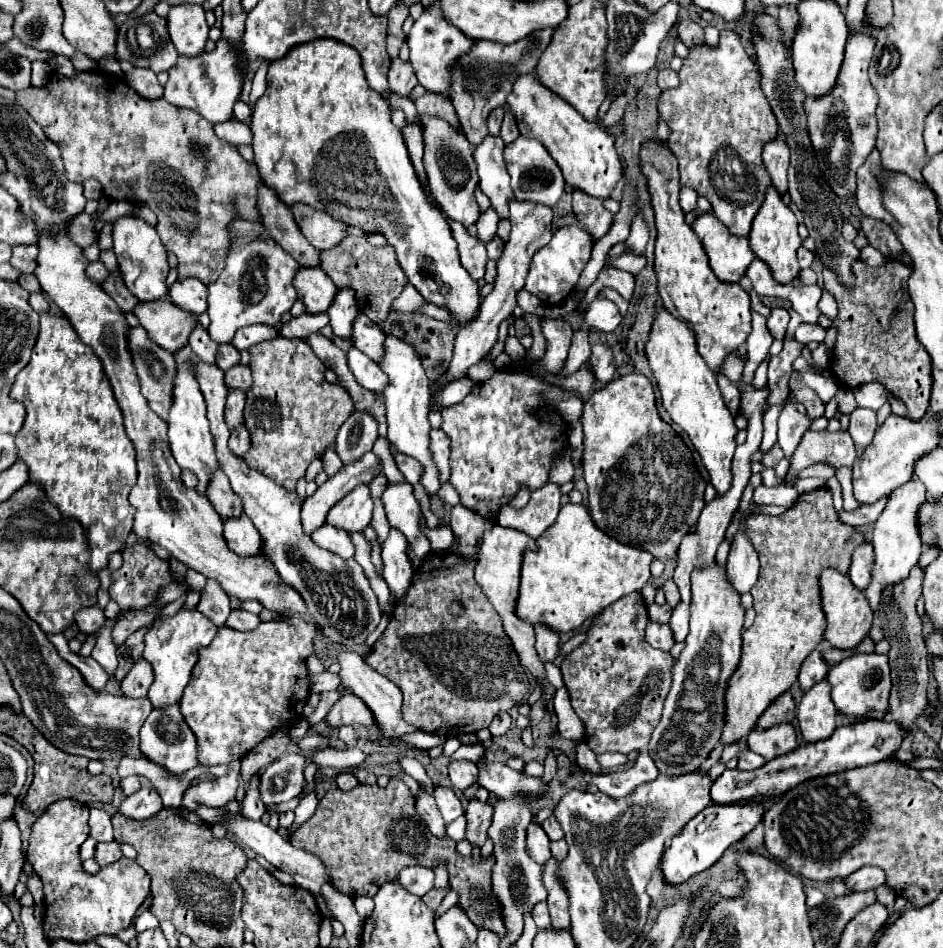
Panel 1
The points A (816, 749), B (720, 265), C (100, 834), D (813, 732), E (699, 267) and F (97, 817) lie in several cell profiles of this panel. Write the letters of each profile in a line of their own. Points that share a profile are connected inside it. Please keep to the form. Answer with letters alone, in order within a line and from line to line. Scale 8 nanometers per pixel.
A
B
C F
D
E

